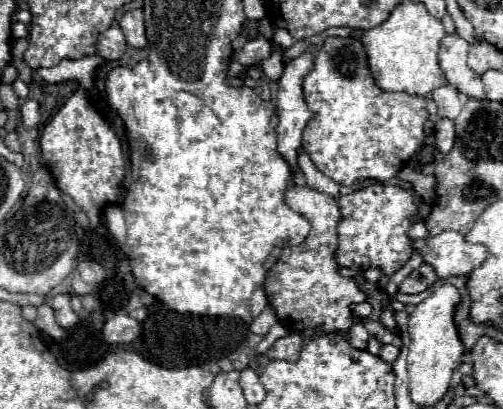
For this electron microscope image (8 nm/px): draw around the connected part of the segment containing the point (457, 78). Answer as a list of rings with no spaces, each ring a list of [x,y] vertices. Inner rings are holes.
[[[446,35],[440,47],[440,67],[446,75],[448,85],[456,87],[456,91],[460,91],[464,97],[486,99],[480,75],[476,75],[466,65],[468,47],[468,41],[464,41],[460,35]]]

